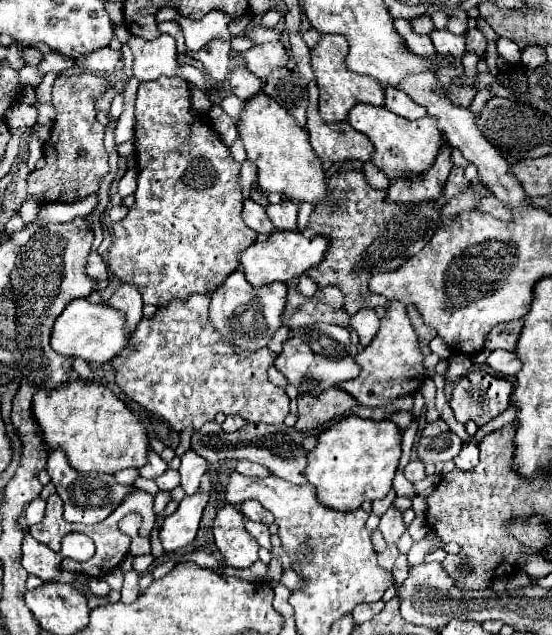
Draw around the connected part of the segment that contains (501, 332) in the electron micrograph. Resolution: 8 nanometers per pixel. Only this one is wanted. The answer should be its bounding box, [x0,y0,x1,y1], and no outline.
[486,320,522,352]

